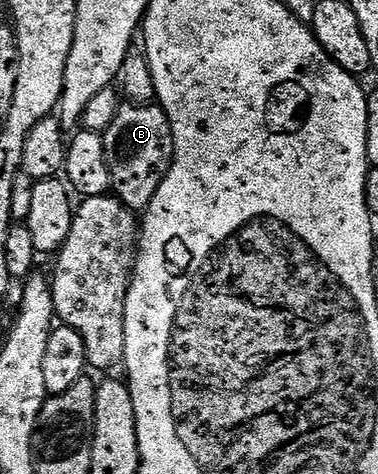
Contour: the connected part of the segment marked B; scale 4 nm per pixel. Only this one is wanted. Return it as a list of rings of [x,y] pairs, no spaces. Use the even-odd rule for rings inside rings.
[[[119,103],[117,114],[101,137],[104,154],[108,158],[113,195],[135,214],[145,213],[152,198],[156,198],[156,190],[160,190],[174,160],[174,135],[166,111],[157,103]]]

